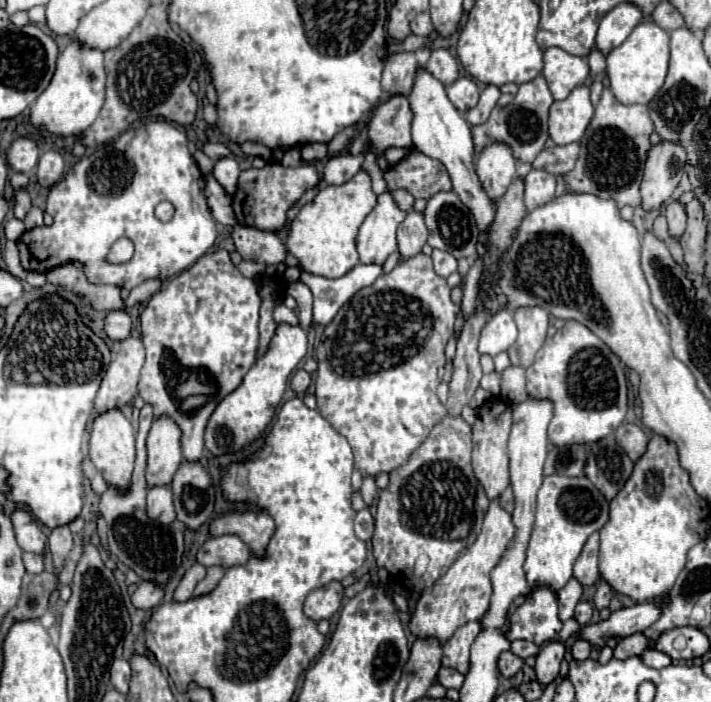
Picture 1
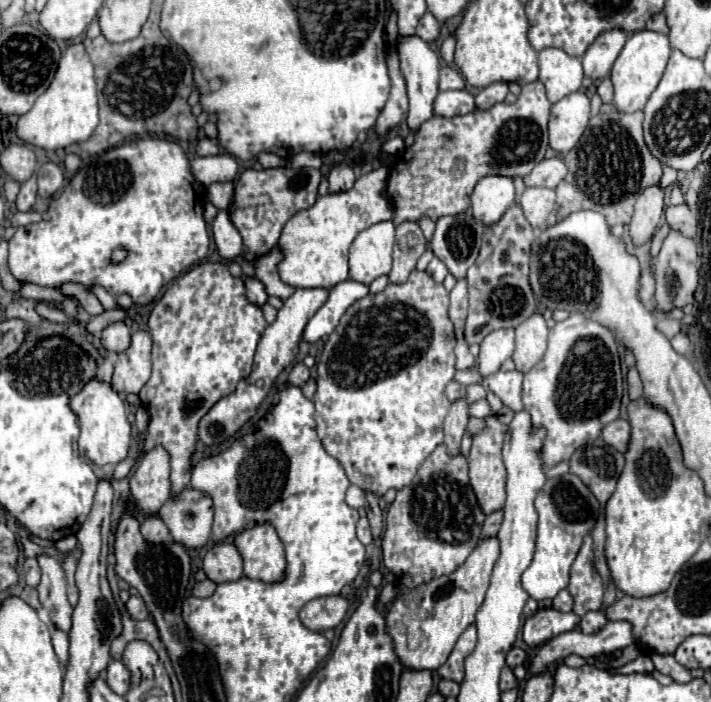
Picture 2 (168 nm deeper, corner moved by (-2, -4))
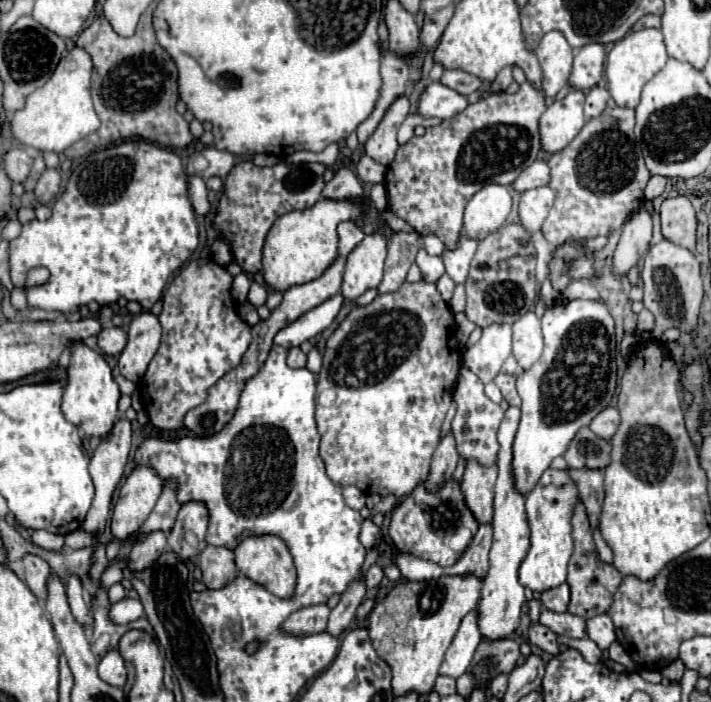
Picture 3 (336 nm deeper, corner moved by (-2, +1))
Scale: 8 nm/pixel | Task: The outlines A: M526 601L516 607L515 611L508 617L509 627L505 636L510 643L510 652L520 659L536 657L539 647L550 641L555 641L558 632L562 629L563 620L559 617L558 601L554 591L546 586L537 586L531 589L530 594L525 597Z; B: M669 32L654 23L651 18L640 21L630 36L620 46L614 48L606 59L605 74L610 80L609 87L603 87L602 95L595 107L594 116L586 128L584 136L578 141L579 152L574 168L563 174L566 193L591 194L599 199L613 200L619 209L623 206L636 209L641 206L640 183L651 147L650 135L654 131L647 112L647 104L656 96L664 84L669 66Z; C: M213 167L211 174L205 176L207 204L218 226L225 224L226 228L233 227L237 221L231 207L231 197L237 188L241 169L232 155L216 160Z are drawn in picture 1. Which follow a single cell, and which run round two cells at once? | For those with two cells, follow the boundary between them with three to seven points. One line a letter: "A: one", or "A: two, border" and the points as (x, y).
A: two, border (511, 641), (513, 639), (526, 639), (539, 646)
B: two, border (609, 87), (611, 93), (621, 103), (626, 105), (642, 103), (646, 105)
C: two, border (210, 175), (220, 186), (230, 197)

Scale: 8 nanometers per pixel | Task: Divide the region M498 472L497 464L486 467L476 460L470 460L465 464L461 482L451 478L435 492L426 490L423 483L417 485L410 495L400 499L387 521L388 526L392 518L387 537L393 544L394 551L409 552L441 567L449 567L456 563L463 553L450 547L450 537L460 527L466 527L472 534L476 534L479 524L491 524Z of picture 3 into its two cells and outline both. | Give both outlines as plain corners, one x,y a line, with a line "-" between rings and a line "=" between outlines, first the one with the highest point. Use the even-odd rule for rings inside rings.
476,460
467,461
460,482
464,501
479,524
491,524
495,485
499,469
497,464
486,467
=
454,478
449,479
439,491
435,492
429,492
424,484
420,483
410,495
400,499
398,506
389,516
387,526
390,518
392,521
390,521
390,533
387,529
387,537
393,544
394,551
409,552
417,558
427,559
441,567
452,566
463,555
450,547
452,533
460,527
466,527
472,534
476,534
479,528
478,521
464,501
460,482

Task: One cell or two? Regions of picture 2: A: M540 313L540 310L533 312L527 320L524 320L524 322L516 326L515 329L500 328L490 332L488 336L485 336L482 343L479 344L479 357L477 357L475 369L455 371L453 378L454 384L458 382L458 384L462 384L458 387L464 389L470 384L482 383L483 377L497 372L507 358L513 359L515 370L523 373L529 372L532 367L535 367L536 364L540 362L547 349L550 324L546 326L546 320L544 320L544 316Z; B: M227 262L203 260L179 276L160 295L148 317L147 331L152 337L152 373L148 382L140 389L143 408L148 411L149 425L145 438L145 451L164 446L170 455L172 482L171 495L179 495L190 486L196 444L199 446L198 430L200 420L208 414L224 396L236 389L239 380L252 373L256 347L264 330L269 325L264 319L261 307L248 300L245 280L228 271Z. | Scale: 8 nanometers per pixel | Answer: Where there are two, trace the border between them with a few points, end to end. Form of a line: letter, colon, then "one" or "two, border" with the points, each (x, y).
A: two, border (515, 329), (514, 348), (511, 357)
B: one

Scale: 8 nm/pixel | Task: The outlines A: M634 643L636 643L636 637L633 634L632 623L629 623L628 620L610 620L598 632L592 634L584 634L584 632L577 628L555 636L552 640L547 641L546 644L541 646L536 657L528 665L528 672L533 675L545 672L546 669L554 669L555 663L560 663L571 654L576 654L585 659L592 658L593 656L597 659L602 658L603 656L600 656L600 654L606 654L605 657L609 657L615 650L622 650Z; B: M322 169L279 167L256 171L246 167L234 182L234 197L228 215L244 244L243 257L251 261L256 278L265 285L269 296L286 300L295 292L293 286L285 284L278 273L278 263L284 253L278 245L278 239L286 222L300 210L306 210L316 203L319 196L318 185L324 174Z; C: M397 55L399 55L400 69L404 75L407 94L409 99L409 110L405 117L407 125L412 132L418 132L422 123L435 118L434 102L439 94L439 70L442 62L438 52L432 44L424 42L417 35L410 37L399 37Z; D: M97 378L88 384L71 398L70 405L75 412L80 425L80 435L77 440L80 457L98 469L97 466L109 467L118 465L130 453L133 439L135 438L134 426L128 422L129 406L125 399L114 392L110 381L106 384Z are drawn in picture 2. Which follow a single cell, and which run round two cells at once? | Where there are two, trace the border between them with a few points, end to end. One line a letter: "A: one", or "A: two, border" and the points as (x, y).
A: one
B: two, border (276, 246), (263, 254), (251, 261)
C: one
D: one

